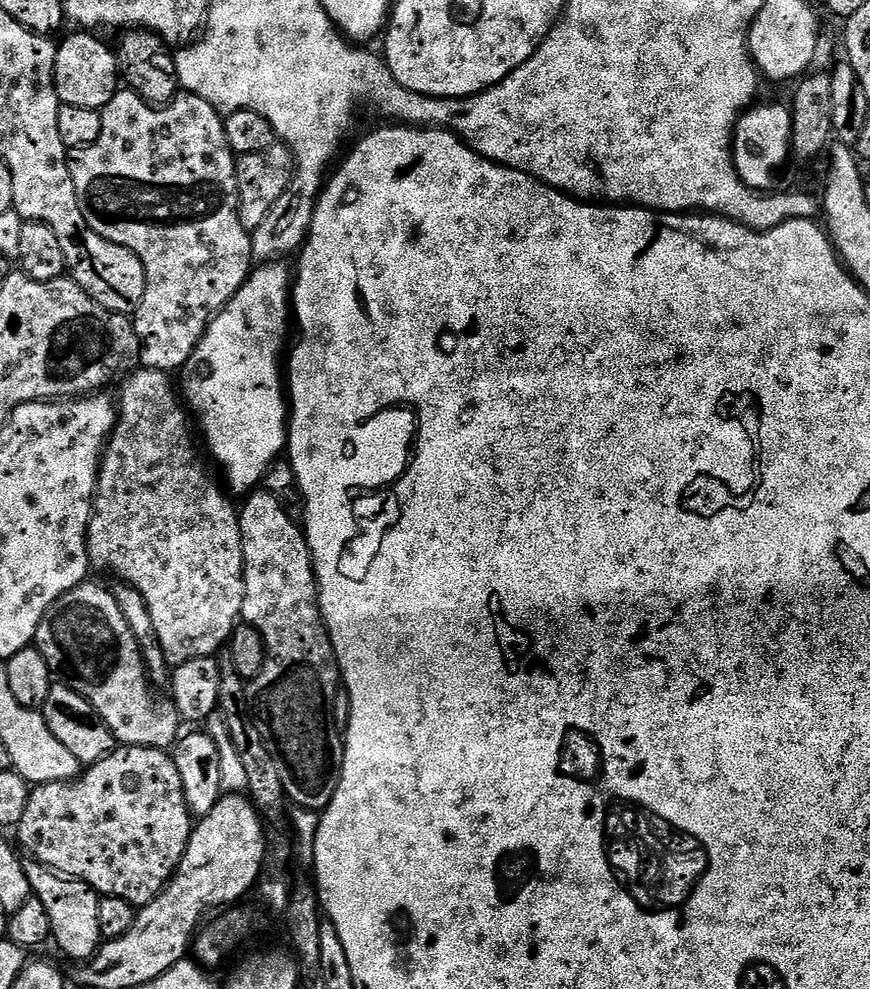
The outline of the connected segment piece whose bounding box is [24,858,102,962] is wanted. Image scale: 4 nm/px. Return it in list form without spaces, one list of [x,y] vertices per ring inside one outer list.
[[[35,858],[24,860],[26,878],[30,878],[33,896],[37,896],[46,906],[46,914],[50,914],[50,926],[52,927],[51,939],[75,962],[87,962],[96,955],[97,948],[102,943],[102,937],[98,930],[98,906],[101,895],[95,892],[85,880],[75,880],[73,876],[64,876],[61,872],[55,872],[47,868]]]

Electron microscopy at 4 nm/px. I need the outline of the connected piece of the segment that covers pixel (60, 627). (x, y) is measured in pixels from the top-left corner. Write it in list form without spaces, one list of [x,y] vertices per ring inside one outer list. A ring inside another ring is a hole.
[[[92,583],[79,584],[74,590],[62,594],[62,598],[58,598],[58,602],[46,610],[36,631],[34,646],[42,658],[46,658],[53,677],[72,685],[78,694],[85,696],[121,745],[171,749],[182,732],[182,721],[176,705],[171,699],[159,700],[152,693],[154,685],[144,668],[140,643],[134,638],[130,626],[126,626],[126,618],[122,618],[122,610],[115,595],[111,591],[107,592],[102,585]]]

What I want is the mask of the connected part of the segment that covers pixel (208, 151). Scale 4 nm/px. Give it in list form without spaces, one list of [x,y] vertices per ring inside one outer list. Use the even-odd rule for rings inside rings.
[[[117,90],[114,98],[100,112],[102,118],[102,134],[98,134],[98,142],[94,142],[85,148],[73,148],[68,153],[68,165],[70,166],[70,178],[74,178],[74,190],[78,194],[78,206],[82,206],[82,215],[86,222],[102,238],[114,242],[123,248],[129,248],[142,262],[148,288],[144,291],[142,302],[134,314],[134,327],[136,330],[136,343],[138,356],[140,352],[139,367],[167,372],[169,374],[183,369],[184,363],[194,354],[198,342],[204,337],[204,331],[208,328],[208,321],[220,313],[238,294],[240,287],[248,280],[248,273],[254,267],[252,254],[252,234],[249,229],[242,226],[240,218],[240,199],[238,198],[238,174],[236,173],[236,161],[238,159],[232,151],[230,142],[226,138],[224,129],[224,116],[221,109],[215,108],[206,98],[198,98],[193,92],[181,91],[169,104],[153,106],[142,99],[137,92],[131,90]]]

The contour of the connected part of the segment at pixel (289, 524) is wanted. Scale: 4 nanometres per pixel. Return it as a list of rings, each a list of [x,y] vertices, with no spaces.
[[[256,490],[247,497],[244,509],[239,509],[240,529],[242,530],[242,546],[244,547],[244,585],[246,594],[242,602],[240,615],[243,623],[254,626],[262,634],[264,645],[268,651],[268,659],[265,660],[262,670],[248,684],[248,710],[252,717],[252,723],[258,726],[266,746],[270,746],[270,754],[278,762],[278,771],[282,777],[285,797],[292,800],[300,810],[323,810],[334,798],[340,781],[340,771],[344,765],[344,738],[341,729],[336,729],[336,691],[341,691],[342,677],[340,675],[340,664],[336,661],[336,651],[332,645],[332,639],[328,637],[328,627],[324,624],[324,616],[320,613],[320,588],[316,584],[316,571],[312,565],[312,551],[308,545],[308,538],[299,523],[292,521],[289,509],[283,500],[277,498],[273,492],[267,490]]]

